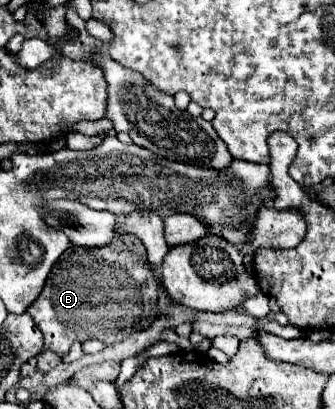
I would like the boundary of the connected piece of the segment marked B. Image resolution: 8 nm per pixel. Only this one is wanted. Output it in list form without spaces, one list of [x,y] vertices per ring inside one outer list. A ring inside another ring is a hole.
[[[123,236],[115,246],[105,248],[77,248],[65,250],[51,268],[39,298],[27,308],[45,336],[43,350],[53,350],[61,358],[69,352],[73,342],[101,340],[111,346],[121,342],[133,330],[147,328],[157,318],[159,280],[147,262],[143,242],[135,236]]]

